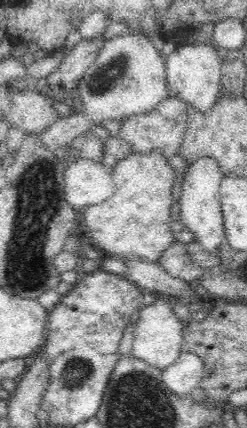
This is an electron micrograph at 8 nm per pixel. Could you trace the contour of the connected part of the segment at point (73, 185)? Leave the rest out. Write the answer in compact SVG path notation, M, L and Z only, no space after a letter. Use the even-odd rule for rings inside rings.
M77 158L65 165L64 199L77 212L110 199L115 193L111 171L96 160Z

